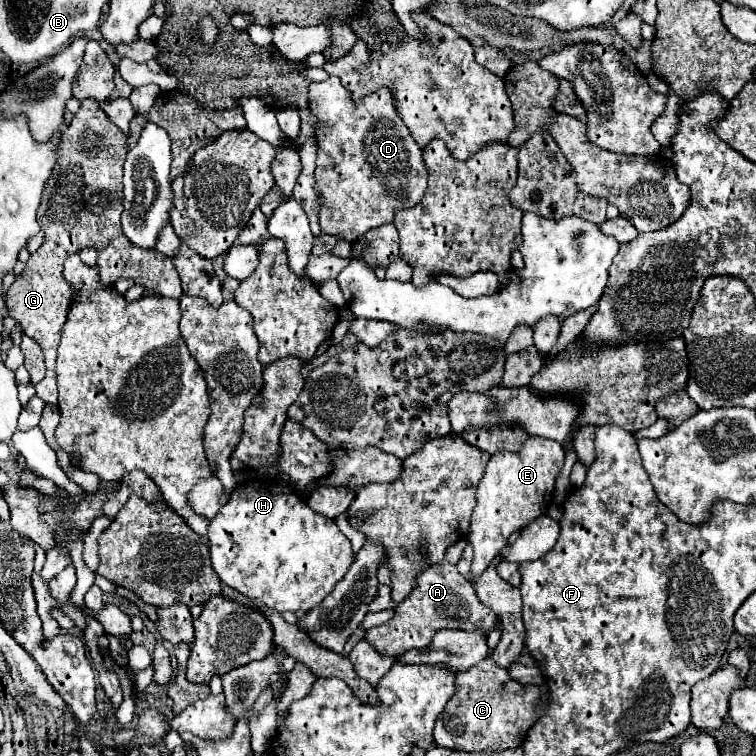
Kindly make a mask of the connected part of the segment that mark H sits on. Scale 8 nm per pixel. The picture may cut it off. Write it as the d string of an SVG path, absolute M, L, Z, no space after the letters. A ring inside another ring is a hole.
M275 480L237 484L229 502L219 510L219 514L215 514L215 520L211 520L209 526L211 564L219 578L239 594L259 600L277 612L311 610L329 596L333 586L349 568L349 544L349 538L337 528L335 520L313 512L295 488Z

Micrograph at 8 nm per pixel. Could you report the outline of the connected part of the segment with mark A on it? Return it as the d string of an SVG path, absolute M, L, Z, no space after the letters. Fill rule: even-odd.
M465 538L451 544L445 552L445 558L439 564L419 574L417 588L411 592L411 596L407 596L401 604L397 604L395 616L391 618L391 622L385 622L383 626L375 626L367 630L365 638L381 654L399 656L411 648L427 648L429 642L433 640L433 634L439 628L463 628L463 630L479 628L483 632L491 632L495 628L497 618L493 610L483 606L483 602L479 602L473 586L457 570L457 562L463 556L465 548L467 548Z

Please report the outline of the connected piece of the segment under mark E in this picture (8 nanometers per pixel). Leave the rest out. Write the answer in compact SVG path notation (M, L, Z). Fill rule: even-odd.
M541 436L527 438L521 452L497 452L489 458L485 474L477 484L477 506L473 510L467 534L467 540L473 548L471 576L477 576L493 562L497 552L507 544L515 530L521 530L533 518L547 512L563 458L565 452L561 444Z

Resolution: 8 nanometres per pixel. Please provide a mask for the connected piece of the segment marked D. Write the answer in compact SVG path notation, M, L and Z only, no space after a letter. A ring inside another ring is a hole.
M329 76L325 82L311 82L309 86L309 110L315 114L315 142L319 148L315 180L321 194L319 222L325 234L335 234L347 242L355 242L367 230L393 222L395 212L415 206L427 188L427 168L421 156L421 148L411 138L405 122L399 118L391 90L379 88L373 94L355 102L351 92L339 82L337 76Z

